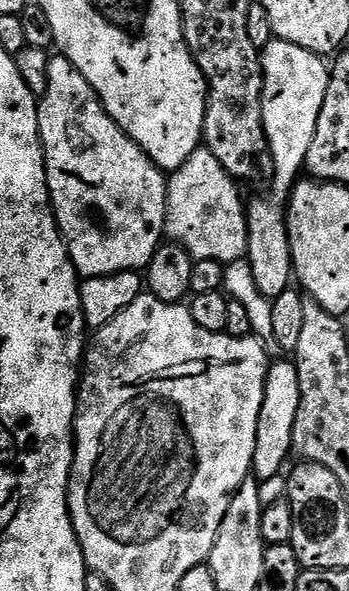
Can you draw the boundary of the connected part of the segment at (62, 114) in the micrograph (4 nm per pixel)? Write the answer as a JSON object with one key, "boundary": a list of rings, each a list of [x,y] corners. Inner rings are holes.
{"boundary":[[[54,54],[48,62],[48,90],[38,100],[38,133],[42,139],[42,149],[46,155],[46,181],[50,191],[50,204],[54,207],[54,217],[58,219],[58,229],[62,231],[62,238],[66,241],[66,249],[79,277],[107,276],[117,272],[137,272],[144,270],[152,262],[159,244],[163,243],[166,231],[166,185],[167,173],[163,172],[140,150],[140,146],[122,129],[115,120],[108,115],[106,107],[98,100],[98,96],[92,90],[88,78],[76,70],[76,66],[64,55]]]}

